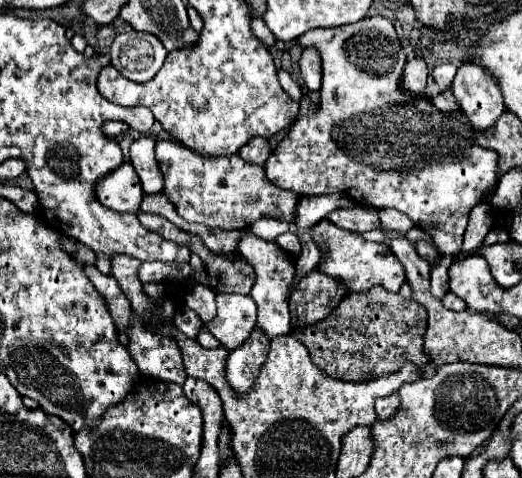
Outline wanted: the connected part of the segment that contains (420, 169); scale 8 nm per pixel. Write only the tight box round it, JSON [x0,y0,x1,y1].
[263,17,497,255]

